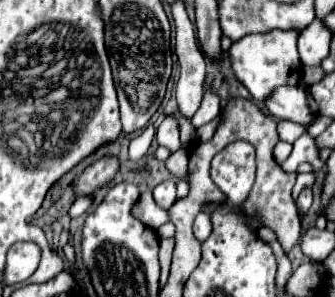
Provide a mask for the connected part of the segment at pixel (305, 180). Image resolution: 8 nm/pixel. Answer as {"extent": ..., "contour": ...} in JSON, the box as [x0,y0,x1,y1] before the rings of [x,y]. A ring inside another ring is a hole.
{"extent":[292,173,315,200],"contour":[[[299,173],[296,177],[296,183],[292,189],[292,197],[294,200],[297,199],[301,189],[304,187],[313,187],[313,182],[315,180],[315,173]]]}

